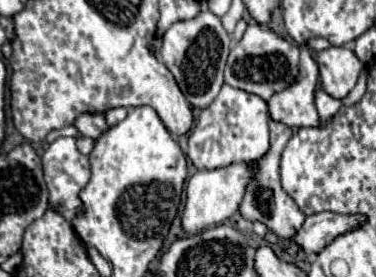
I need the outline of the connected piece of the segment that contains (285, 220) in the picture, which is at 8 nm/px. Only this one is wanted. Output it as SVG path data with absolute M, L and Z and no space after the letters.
M269 121L269 127L271 127L271 149L269 149L269 155L265 155L265 159L255 161L257 179L253 179L253 183L249 183L249 191L245 191L245 203L241 203L241 215L249 219L249 207L255 207L257 221L265 223L269 227L269 231L275 233L279 239L291 241L293 235L301 229L301 225L305 221L305 215L301 213L301 209L281 189L281 179L279 179L279 155L281 155L285 143L289 141L289 137L293 135L293 131L287 125L277 123L277 121Z

